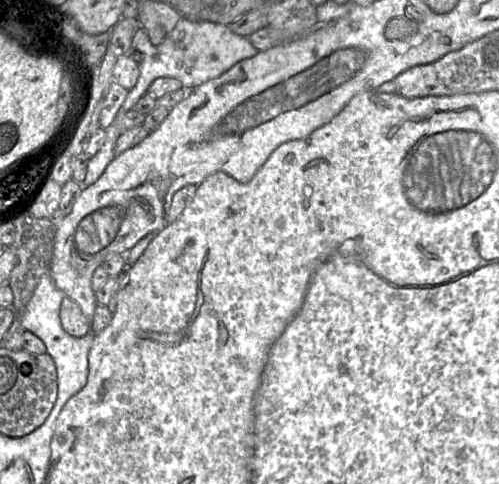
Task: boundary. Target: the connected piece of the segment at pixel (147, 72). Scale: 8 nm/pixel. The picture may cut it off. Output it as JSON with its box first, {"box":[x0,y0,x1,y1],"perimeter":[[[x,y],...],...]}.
{"box":[82,17,258,187],"perimeter":[[[180,17],[174,29],[159,45],[151,43],[147,29],[141,26],[135,33],[131,46],[144,54],[144,60],[139,64],[139,79],[128,92],[113,122],[105,128],[104,143],[97,153],[88,160],[86,177],[82,182],[83,187],[96,182],[107,165],[115,158],[116,141],[123,133],[121,132],[121,118],[146,94],[155,79],[160,77],[176,78],[182,83],[182,88],[189,91],[220,76],[237,62],[253,57],[258,53],[258,50],[250,43],[247,36],[233,33],[227,25],[202,20],[192,21],[185,17]]]}

